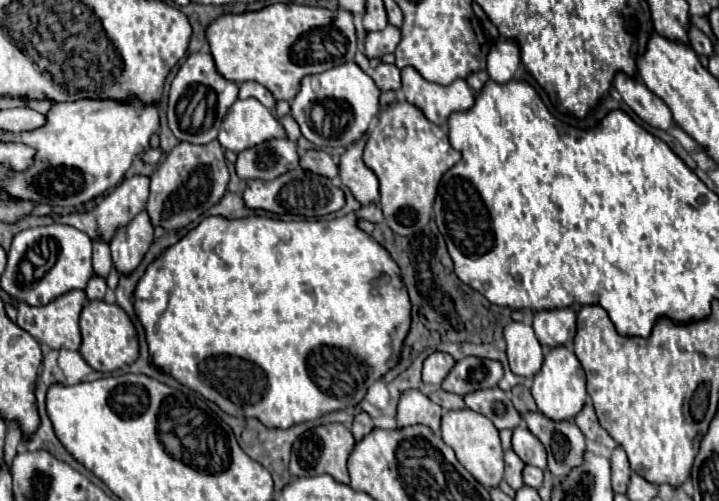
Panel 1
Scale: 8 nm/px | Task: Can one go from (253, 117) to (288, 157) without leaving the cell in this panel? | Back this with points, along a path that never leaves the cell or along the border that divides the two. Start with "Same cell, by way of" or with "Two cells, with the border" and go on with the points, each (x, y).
Two cells, with the border (237, 154), (245, 149), (265, 143), (265, 141), (270, 141), (274, 138), (285, 138), (286, 136)

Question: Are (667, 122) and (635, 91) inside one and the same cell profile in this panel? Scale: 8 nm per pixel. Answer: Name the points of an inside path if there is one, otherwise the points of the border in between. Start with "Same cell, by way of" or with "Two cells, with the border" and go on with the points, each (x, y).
Same cell, by way of (646, 103)

